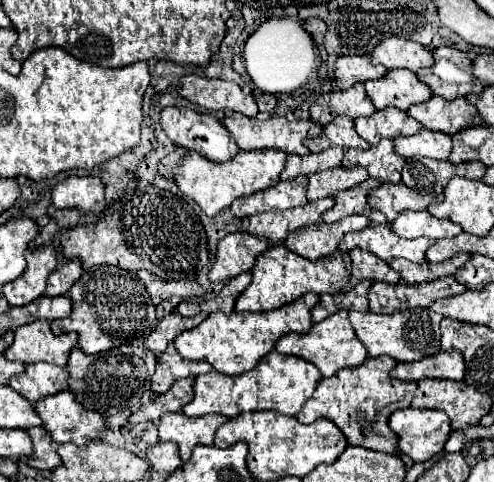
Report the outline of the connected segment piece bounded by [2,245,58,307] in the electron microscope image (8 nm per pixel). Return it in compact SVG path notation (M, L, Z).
M42 245L28 253L28 267L20 279L2 287L2 295L12 307L22 307L44 295L46 279L58 265L58 253L54 245Z

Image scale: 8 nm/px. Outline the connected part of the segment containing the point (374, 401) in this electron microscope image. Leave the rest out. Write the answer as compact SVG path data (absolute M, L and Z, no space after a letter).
M388 355L368 357L362 367L344 369L344 371L338 371L334 377L322 379L314 395L302 405L296 419L300 423L312 423L320 417L330 419L346 435L350 445L396 453L398 449L396 435L388 427L388 417L398 409L410 407L410 401L416 393L416 383L392 379L390 371L394 367L396 367L396 361Z

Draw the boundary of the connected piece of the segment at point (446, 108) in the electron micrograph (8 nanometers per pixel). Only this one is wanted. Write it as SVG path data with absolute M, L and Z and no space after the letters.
M434 95L426 103L412 105L408 109L408 115L412 115L418 123L422 123L424 129L442 131L448 135L478 125L478 111L466 97L444 101L442 97Z

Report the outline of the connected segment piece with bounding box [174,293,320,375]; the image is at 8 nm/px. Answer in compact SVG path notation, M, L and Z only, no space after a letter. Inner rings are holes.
M308 293L268 313L236 313L236 311L234 313L212 313L198 327L182 331L174 339L174 345L182 357L192 359L192 361L204 359L218 373L228 373L228 375L248 373L258 365L258 361L264 355L268 355L274 349L276 341L282 335L308 333L308 329L312 327L310 311L314 305L318 305L318 299L320 297L316 293Z

